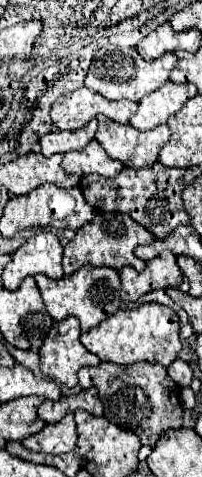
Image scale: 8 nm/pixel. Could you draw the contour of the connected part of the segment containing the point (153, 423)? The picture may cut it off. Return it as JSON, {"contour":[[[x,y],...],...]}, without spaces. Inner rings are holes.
{"contour":[[[99,363],[97,367],[83,367],[79,371],[79,385],[83,389],[97,387],[99,399],[105,407],[105,417],[117,423],[121,429],[135,431],[143,445],[155,445],[157,439],[169,431],[179,429],[183,421],[183,407],[179,401],[179,385],[169,377],[161,365],[135,363],[135,365],[113,365]]]}

